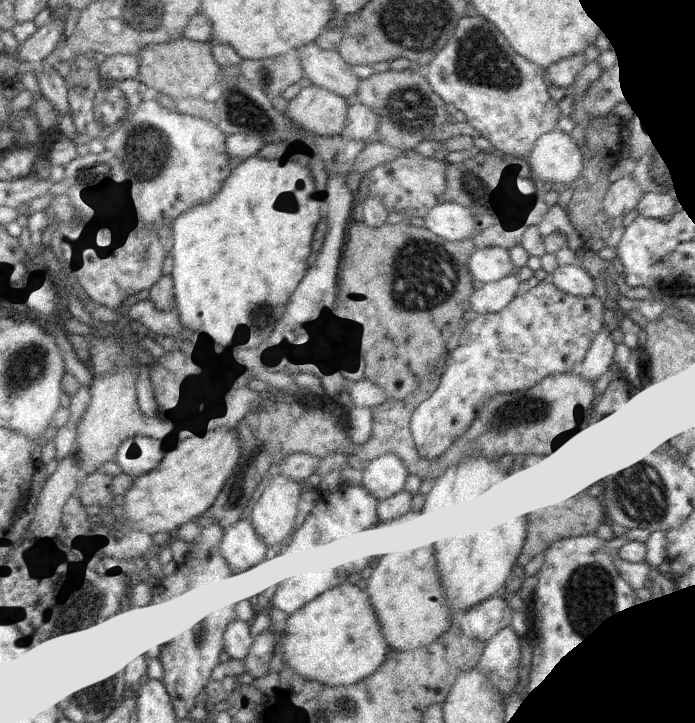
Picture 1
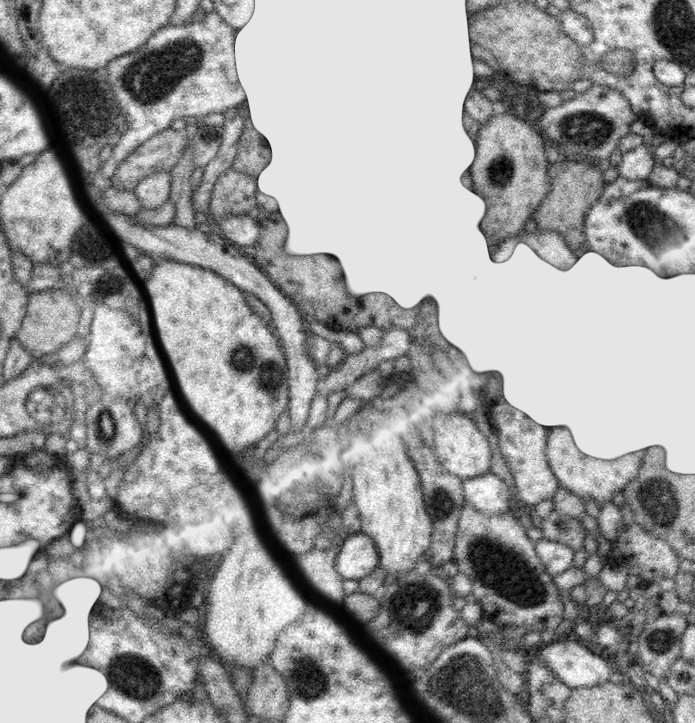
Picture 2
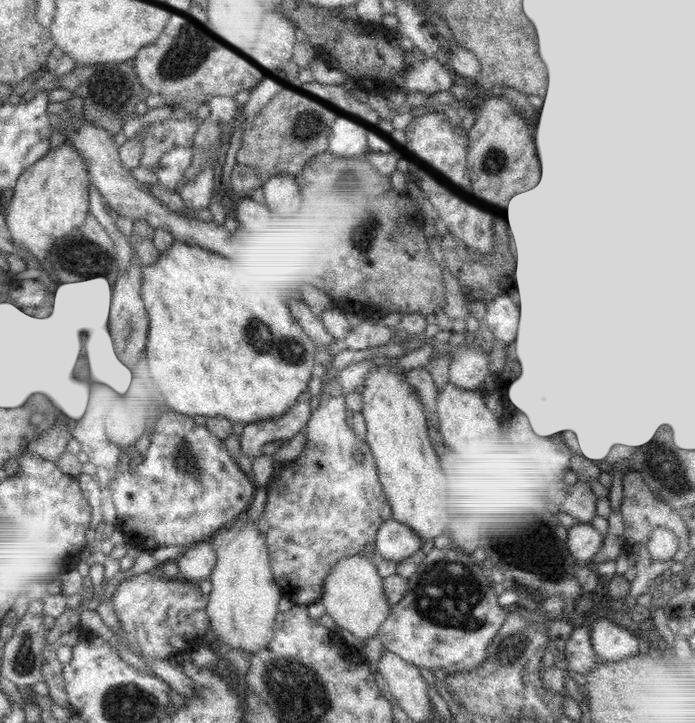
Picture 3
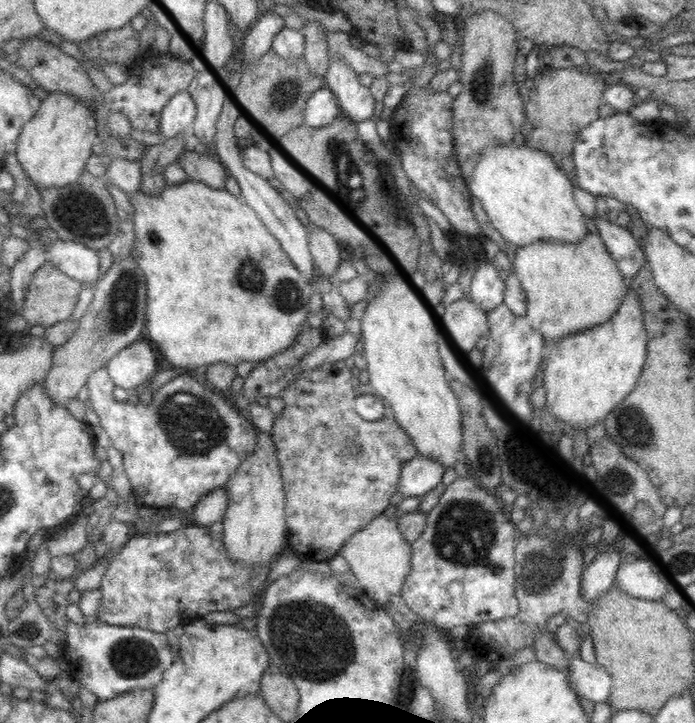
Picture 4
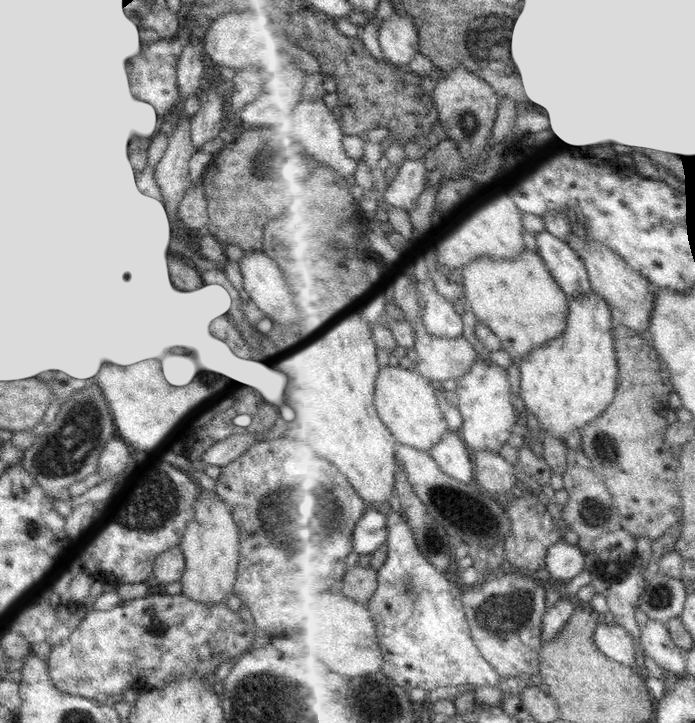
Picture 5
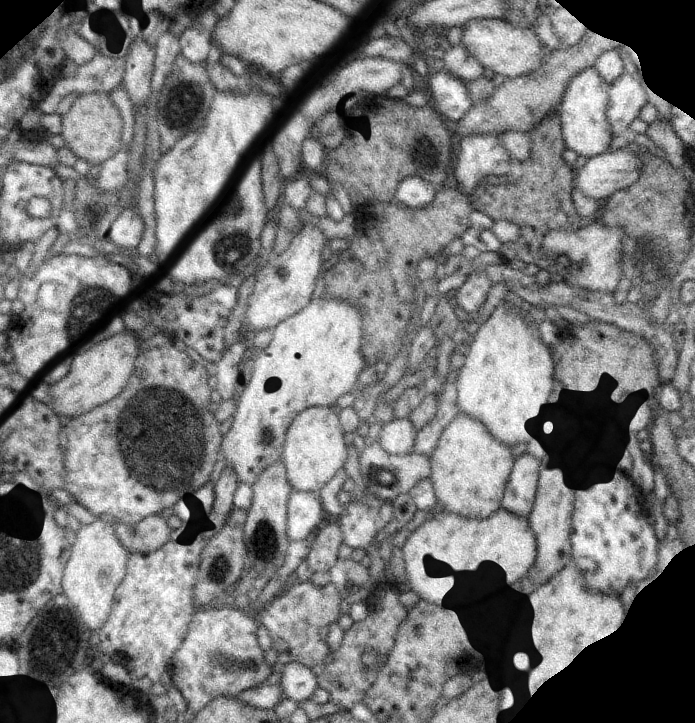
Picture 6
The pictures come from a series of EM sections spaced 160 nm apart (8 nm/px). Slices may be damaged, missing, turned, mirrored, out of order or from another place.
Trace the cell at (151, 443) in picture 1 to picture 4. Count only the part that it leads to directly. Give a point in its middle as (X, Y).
(418, 477)

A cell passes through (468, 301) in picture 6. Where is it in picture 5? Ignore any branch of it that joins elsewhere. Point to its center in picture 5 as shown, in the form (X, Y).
(401, 194)

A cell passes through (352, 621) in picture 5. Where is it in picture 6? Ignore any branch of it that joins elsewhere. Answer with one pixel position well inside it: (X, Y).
(97, 561)

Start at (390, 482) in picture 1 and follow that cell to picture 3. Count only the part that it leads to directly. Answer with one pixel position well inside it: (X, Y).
(504, 319)

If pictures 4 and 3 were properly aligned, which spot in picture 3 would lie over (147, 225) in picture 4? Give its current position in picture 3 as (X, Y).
(143, 269)

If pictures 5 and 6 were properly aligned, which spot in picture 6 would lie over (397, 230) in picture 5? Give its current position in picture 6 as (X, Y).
(445, 299)

